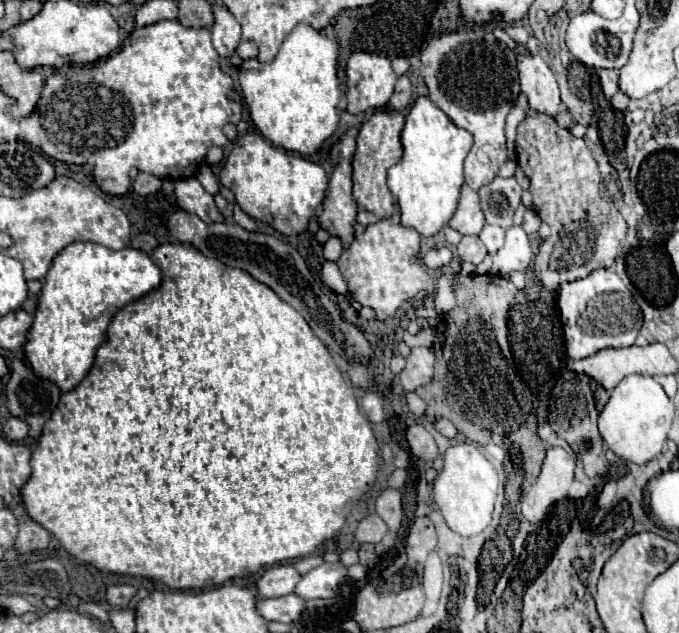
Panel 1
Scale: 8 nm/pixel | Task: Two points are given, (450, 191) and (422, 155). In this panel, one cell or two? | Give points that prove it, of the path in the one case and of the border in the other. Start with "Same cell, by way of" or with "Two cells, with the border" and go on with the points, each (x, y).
Same cell, by way of (439, 174)

